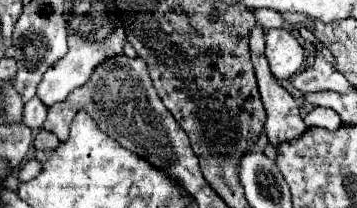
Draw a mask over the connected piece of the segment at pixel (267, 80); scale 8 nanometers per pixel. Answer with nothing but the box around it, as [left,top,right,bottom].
[250,26,306,146]

